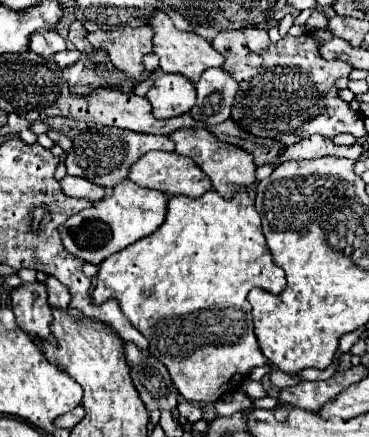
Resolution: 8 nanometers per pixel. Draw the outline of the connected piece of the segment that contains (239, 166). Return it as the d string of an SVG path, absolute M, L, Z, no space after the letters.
M178 129L176 133L170 135L170 139L176 143L176 153L184 155L184 157L192 157L192 161L210 177L212 187L224 199L232 197L228 183L236 183L236 185L242 185L242 187L250 187L254 183L256 165L254 165L250 153L246 153L244 149L232 147L224 141L218 141L218 137L214 137L210 131L206 131L206 129Z

